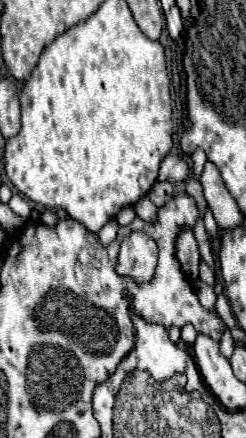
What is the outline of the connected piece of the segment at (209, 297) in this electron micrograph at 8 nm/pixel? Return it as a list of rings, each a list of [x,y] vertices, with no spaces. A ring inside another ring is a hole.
[[[193,281],[195,283],[195,289],[197,289],[197,297],[201,301],[201,305],[209,311],[215,311],[215,301],[217,301],[217,295],[213,291],[213,287],[205,285],[203,281]]]

